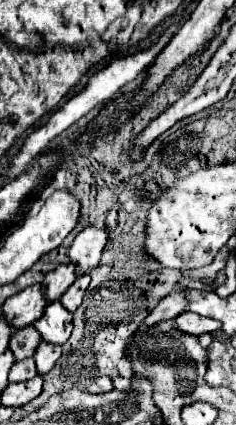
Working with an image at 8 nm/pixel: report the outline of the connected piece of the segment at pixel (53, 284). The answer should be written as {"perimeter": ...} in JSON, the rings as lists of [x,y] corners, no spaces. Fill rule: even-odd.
{"perimeter":[[[74,262],[68,264],[60,264],[56,266],[50,274],[46,274],[42,286],[44,286],[44,294],[48,298],[48,302],[52,300],[60,300],[60,296],[64,294],[66,288],[70,288],[70,284],[78,278],[76,270],[74,270]]]}

